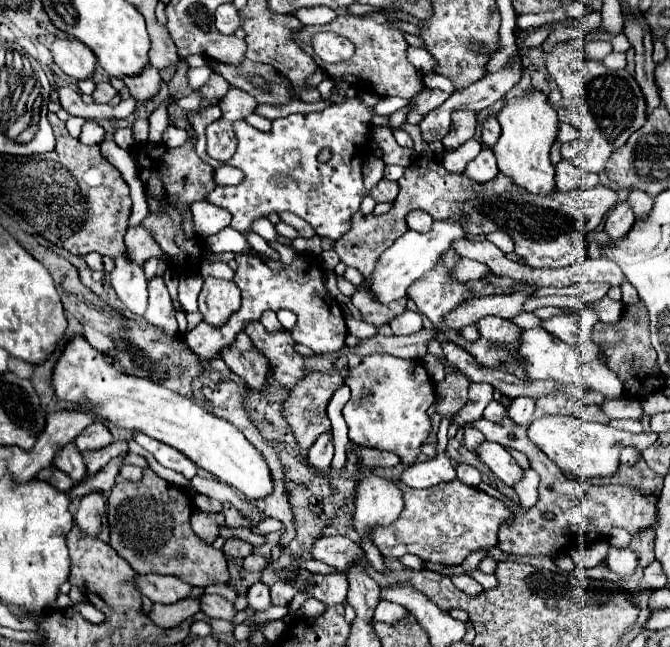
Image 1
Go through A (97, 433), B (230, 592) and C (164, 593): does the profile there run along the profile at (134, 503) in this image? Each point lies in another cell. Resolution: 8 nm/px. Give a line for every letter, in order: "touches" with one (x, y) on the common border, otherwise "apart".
A: apart
B: touches (216, 583)
C: touches (168, 574)

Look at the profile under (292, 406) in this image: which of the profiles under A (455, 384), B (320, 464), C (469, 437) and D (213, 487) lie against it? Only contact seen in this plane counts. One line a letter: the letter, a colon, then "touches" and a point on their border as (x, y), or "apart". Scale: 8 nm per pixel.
A: apart
B: touches (315, 441)
C: apart
D: apart

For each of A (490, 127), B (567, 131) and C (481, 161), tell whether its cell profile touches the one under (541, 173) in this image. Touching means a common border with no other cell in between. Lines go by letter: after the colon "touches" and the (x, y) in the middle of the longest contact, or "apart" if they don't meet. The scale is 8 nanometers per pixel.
A: touches (499, 130)
B: touches (557, 131)
C: touches (495, 160)

